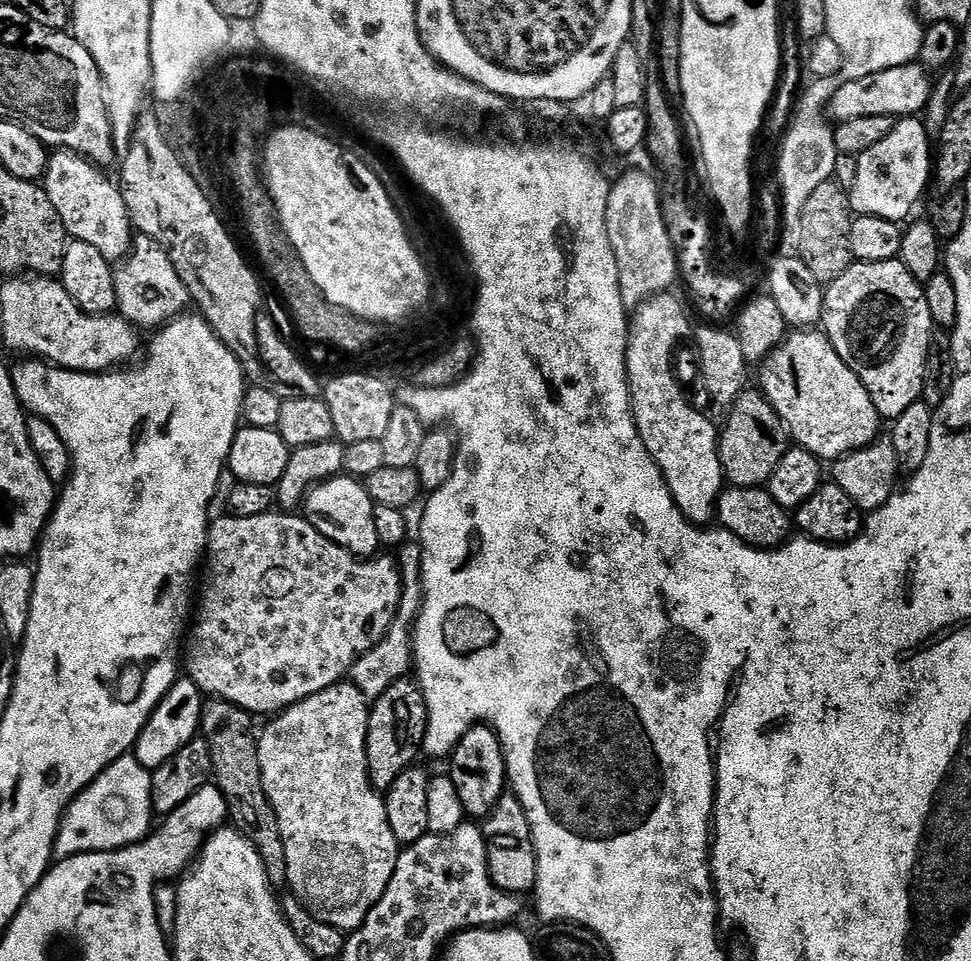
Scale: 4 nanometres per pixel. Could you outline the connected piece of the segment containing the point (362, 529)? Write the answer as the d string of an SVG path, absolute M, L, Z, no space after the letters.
M339 474L309 488L308 497L302 505L303 515L326 538L330 538L347 552L361 558L372 558L381 551L374 520L376 505L372 503L367 487L356 477Z

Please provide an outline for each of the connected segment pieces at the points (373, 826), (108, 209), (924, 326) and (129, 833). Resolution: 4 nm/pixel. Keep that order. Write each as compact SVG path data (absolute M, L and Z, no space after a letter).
M341 682L314 694L305 700L299 700L291 708L284 709L268 725L263 725L258 736L256 749L258 750L258 762L262 766L262 782L268 795L268 801L272 804L274 814L278 818L278 830L282 830L282 846L286 846L286 866L288 867L288 883L291 895L307 909L308 913L338 931L351 934L364 925L365 918L380 899L384 891L390 886L390 880L396 869L396 860L400 857L402 846L394 838L394 830L390 830L390 822L384 805L385 797L381 795L375 784L372 783L372 775L368 772L368 713L370 701L359 692L351 682Z
M60 150L49 159L42 186L72 240L90 242L90 246L95 246L107 260L120 262L132 251L132 219L128 217L126 202L119 187L113 181L111 184L100 172L103 171L91 160L74 152Z
M898 258L872 263L853 262L834 283L827 285L822 331L834 346L838 358L842 358L842 362L854 370L862 386L866 386L876 413L885 421L895 422L921 399L926 352L933 329L925 285L916 280Z
M135 755L119 756L69 804L56 834L55 855L71 858L83 852L115 852L118 848L129 848L149 835L152 820L152 772L142 767Z

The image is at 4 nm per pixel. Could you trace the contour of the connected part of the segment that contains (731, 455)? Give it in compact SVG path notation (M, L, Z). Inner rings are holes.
M744 390L727 413L718 436L720 461L724 471L724 479L729 485L738 488L758 488L767 485L774 474L774 466L782 462L788 453L790 437L780 415L774 406L764 397L763 391Z

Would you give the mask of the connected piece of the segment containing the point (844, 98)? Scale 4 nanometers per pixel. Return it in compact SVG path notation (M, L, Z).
M913 62L882 70L878 74L870 74L866 78L845 80L844 85L837 88L832 99L828 101L827 111L836 122L875 116L915 117L927 106L928 99L932 96L932 80L928 76L931 76L929 69L919 62Z

